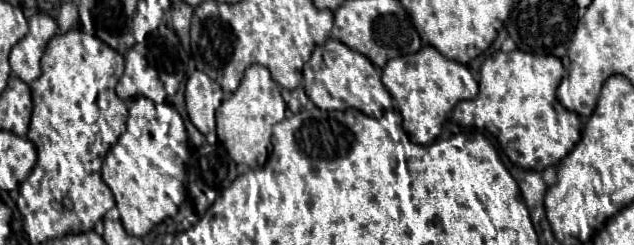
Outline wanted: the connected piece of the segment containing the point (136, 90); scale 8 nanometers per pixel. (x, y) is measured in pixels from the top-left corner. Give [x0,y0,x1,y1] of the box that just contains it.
[117,43,175,104]

